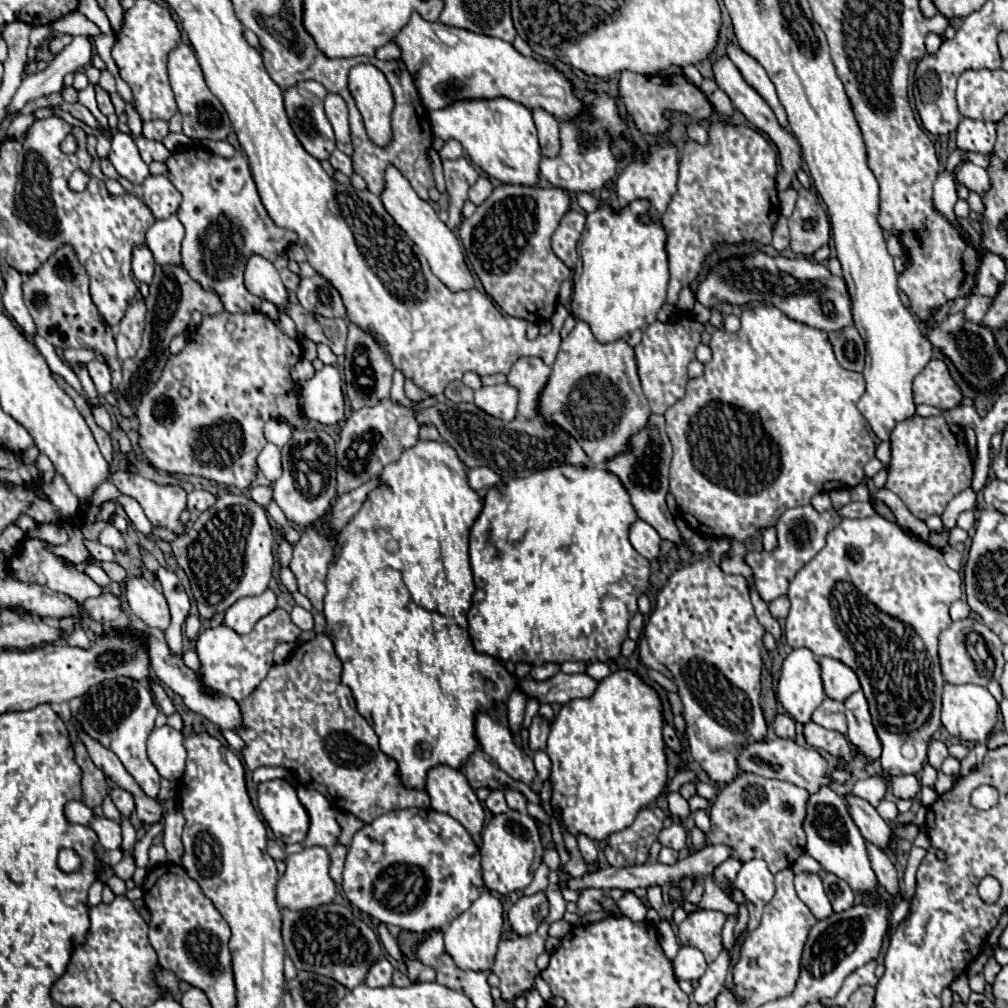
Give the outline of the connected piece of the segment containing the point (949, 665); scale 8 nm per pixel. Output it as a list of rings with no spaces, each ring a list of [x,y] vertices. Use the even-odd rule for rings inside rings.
[[[965,618],[965,620],[953,622],[953,624],[941,634],[941,638],[939,638],[939,660],[941,660],[941,670],[943,670],[943,676],[945,676],[945,680],[947,680],[949,684],[979,684],[979,686],[987,686],[987,682],[989,682],[987,676],[981,676],[981,674],[977,672],[977,666],[975,666],[975,662],[973,662],[973,658],[969,656],[969,650],[967,650],[967,634],[971,634],[971,632],[981,634],[981,632],[977,630],[977,626],[979,626],[979,622],[975,622],[973,618]]]

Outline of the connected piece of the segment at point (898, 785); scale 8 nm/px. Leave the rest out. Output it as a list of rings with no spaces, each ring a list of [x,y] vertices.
[[[907,774],[907,776],[897,776],[897,778],[891,778],[891,788],[893,788],[893,794],[897,798],[915,798],[921,790],[921,782],[917,780],[917,776],[913,774]]]

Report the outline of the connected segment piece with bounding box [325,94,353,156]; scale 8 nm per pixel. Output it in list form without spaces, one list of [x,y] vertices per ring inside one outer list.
[[[327,94],[325,98],[325,114],[333,126],[335,138],[337,138],[337,148],[345,152],[347,156],[353,154],[351,138],[349,138],[349,120],[347,120],[347,104],[343,102],[341,96],[337,94]]]

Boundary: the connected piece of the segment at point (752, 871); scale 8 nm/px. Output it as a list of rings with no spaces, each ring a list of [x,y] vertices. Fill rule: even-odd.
[[[749,860],[749,862],[743,862],[733,884],[735,884],[735,888],[739,888],[743,892],[745,898],[751,898],[751,904],[747,906],[749,908],[747,930],[753,932],[761,920],[763,906],[775,894],[773,874],[769,872],[769,868],[763,860]]]

